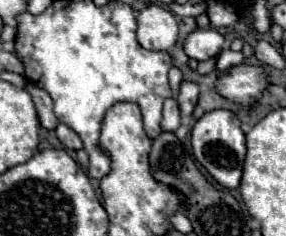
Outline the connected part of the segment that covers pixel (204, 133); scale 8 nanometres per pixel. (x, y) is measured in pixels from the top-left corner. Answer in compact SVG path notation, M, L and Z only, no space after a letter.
M215 109L205 113L191 131L193 153L197 161L211 173L211 177L223 185L225 189L237 189L243 177L243 163L245 163L245 133L241 131L241 121L229 109Z

